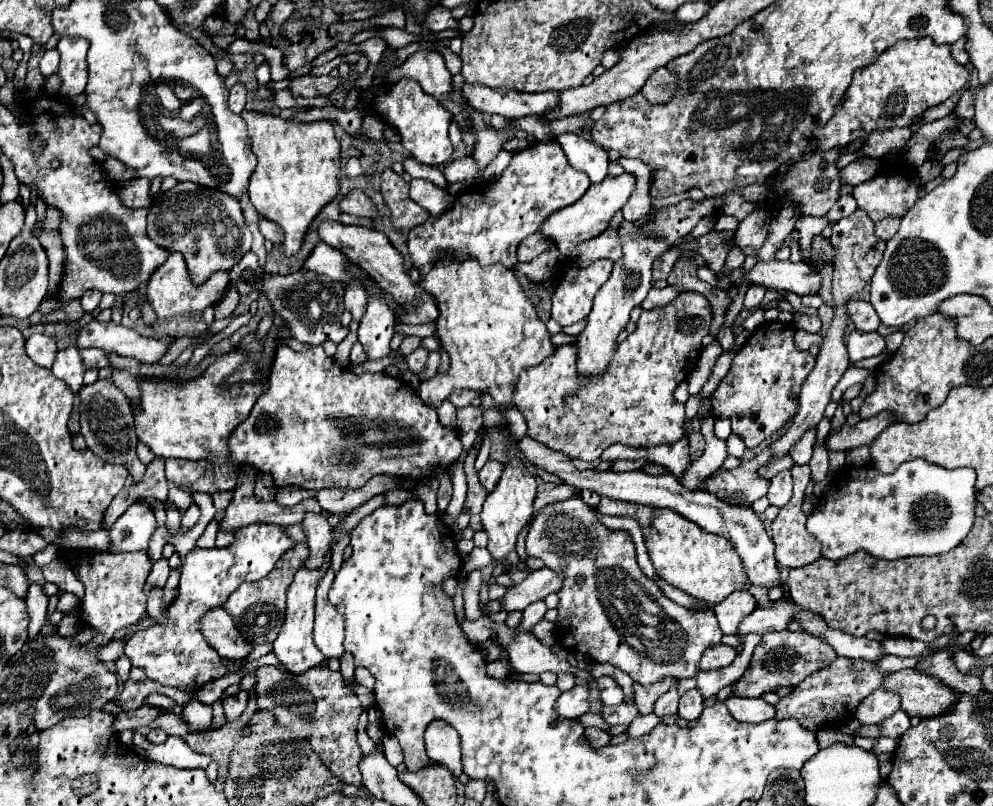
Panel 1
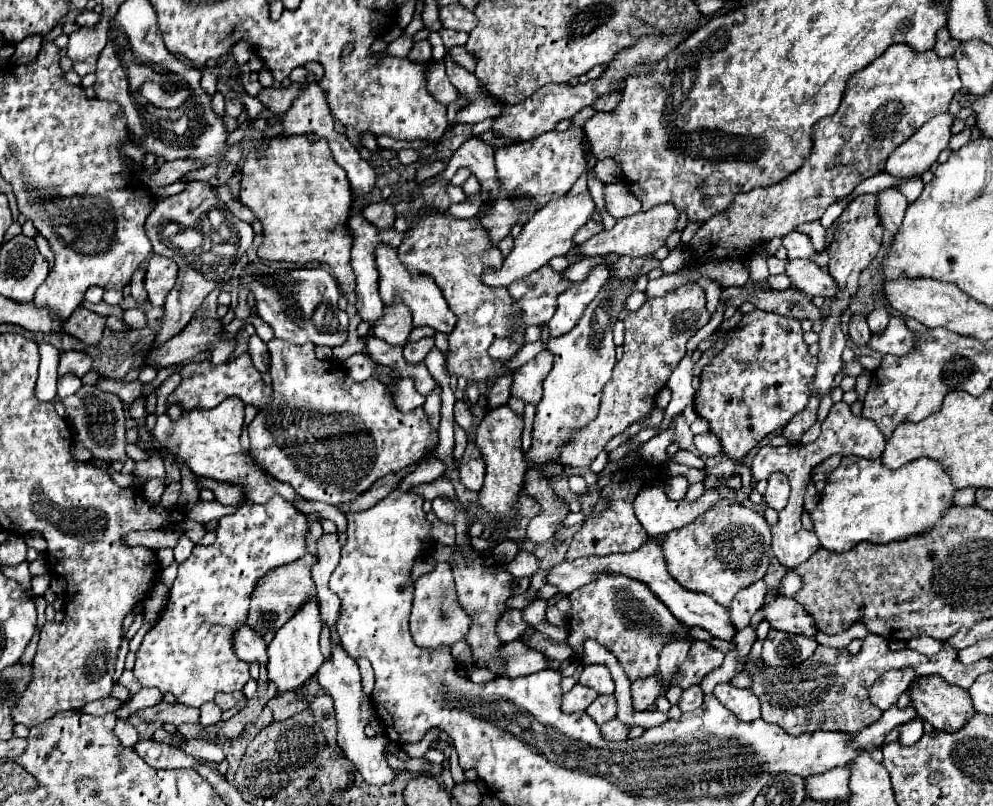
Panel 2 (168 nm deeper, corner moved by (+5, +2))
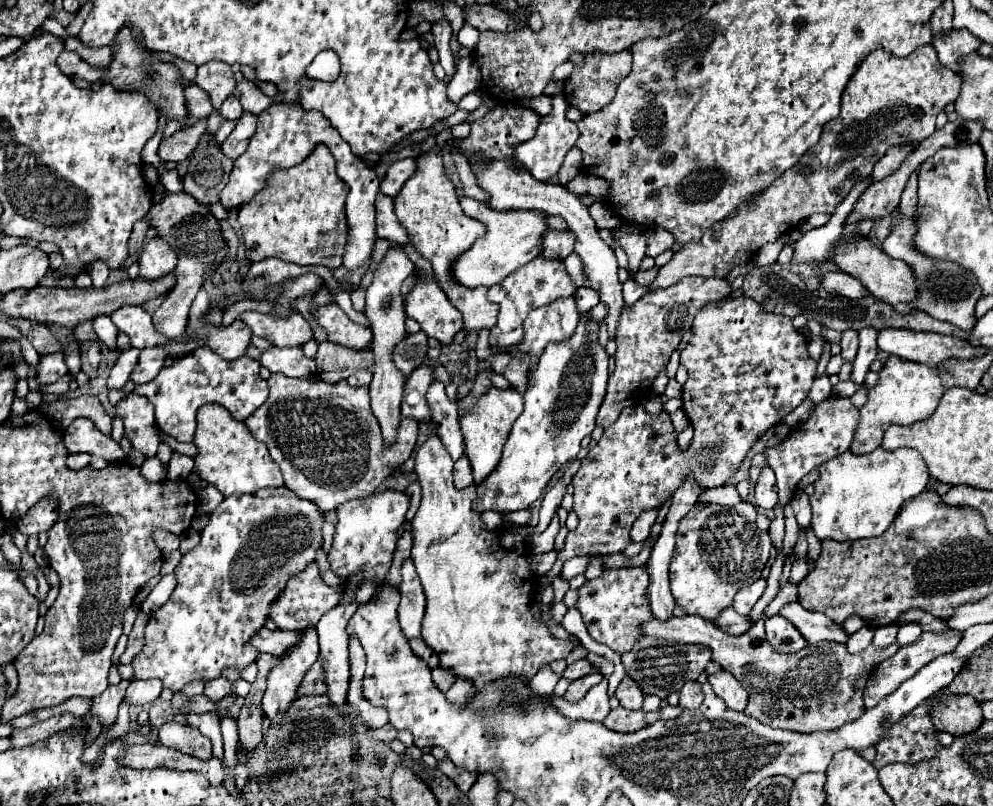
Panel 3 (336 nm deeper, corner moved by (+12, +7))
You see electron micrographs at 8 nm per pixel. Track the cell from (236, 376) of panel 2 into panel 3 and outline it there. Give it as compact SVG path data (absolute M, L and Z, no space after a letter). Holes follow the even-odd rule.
M202 347L184 357L178 357L172 365L162 367L156 379L136 387L134 391L148 397L156 407L158 429L182 443L194 441L196 411L202 405L218 403L226 407L236 421L244 421L268 399L268 385L264 379L260 379L260 363L256 359L244 355L240 359L226 361Z

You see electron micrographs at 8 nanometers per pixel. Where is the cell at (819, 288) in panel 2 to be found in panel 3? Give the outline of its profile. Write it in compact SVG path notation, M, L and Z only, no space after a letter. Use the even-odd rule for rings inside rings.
M830 271L822 277L822 287L830 293L830 295L844 295L844 297L850 297L850 299L864 299L868 297L870 293L866 291L866 287L850 277L850 275L844 275L840 271Z

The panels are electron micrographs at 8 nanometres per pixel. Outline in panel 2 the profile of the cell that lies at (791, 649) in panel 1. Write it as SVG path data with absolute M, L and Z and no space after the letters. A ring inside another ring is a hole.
M769 630L763 640L763 660L767 666L795 666L813 656L819 642L809 636Z

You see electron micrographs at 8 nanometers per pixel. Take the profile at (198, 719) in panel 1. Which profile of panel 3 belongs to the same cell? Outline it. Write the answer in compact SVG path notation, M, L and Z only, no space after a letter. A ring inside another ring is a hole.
M230 495L230 497L226 497L220 503L220 507L210 513L210 523L202 531L200 545L196 545L192 551L188 551L182 557L180 565L174 569L174 573L178 577L178 585L176 585L174 593L170 595L170 599L160 609L156 609L150 615L150 621L146 625L146 645L144 645L142 653L132 661L134 679L154 679L154 677L158 677L158 679L164 681L164 687L168 687L174 693L178 693L190 681L202 679L206 683L208 679L220 677L222 669L226 669L226 667L236 667L240 671L242 667L248 667L250 663L254 663L260 651L250 643L250 639L252 639L252 635L256 635L264 627L264 623L268 619L268 611L270 611L272 603L278 599L278 595L282 593L282 589L288 583L288 579L298 575L298 573L302 573L310 563L314 563L316 551L324 543L324 539L322 539L322 523L324 523L324 513L318 509L316 503L312 503L308 499L300 499L300 497L268 497L268 499L260 499L260 497L254 497L254 495Z

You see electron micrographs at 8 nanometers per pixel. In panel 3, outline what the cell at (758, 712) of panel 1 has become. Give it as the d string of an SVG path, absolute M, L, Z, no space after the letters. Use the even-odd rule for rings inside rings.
M718 671L714 675L708 675L708 683L712 685L714 693L734 711L744 711L746 701L748 701L748 693L746 689L738 683L738 679L728 673L728 671Z

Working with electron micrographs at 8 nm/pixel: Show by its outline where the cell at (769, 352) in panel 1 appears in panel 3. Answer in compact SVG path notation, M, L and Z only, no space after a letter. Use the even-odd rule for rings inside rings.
M746 295L736 299L726 297L716 303L708 303L698 311L692 325L692 337L680 351L680 363L688 369L688 381L682 389L682 407L694 427L694 437L688 449L682 451L678 447L668 413L648 415L642 405L626 407L618 419L604 429L600 441L590 447L578 473L572 477L574 511L578 513L580 523L568 533L564 551L558 553L558 561L548 573L550 581L562 571L564 561L574 555L620 553L630 541L628 535L638 515L648 509L660 509L668 497L682 487L684 479L692 477L700 489L722 487L738 471L750 447L808 397L816 377L816 361L808 355L808 341L794 329L792 319L764 311L760 303Z

